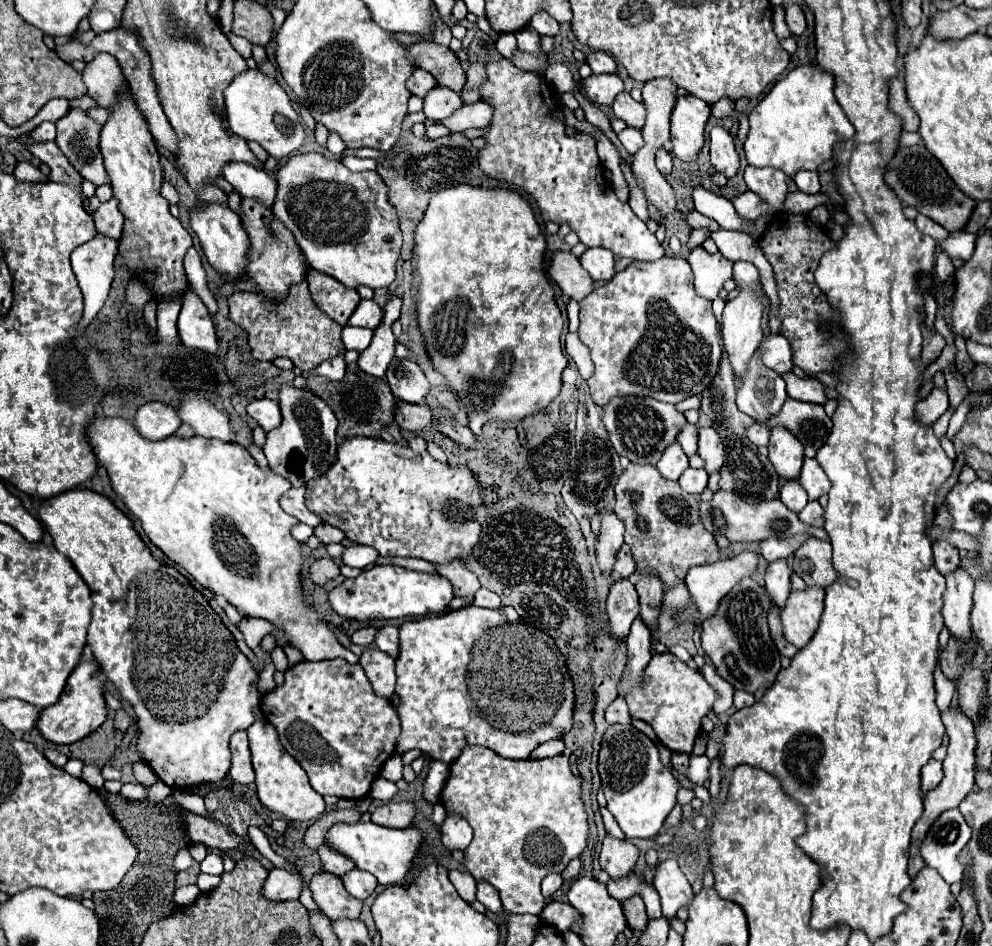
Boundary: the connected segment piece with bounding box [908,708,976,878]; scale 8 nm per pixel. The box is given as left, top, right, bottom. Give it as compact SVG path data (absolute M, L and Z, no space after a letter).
M948 710L942 714L942 722L946 726L946 734L950 738L948 744L948 756L944 758L944 780L932 788L926 798L924 798L924 814L920 816L920 820L916 822L914 830L912 830L912 844L910 844L910 862L908 862L908 874L912 878L916 878L916 874L924 868L924 860L922 856L918 856L918 848L930 828L930 824L934 822L934 818L938 818L938 814L942 814L946 808L956 808L960 804L960 800L974 788L974 760L976 760L976 742L974 742L974 724L970 724L970 720L966 720L966 716L962 716L960 710Z

